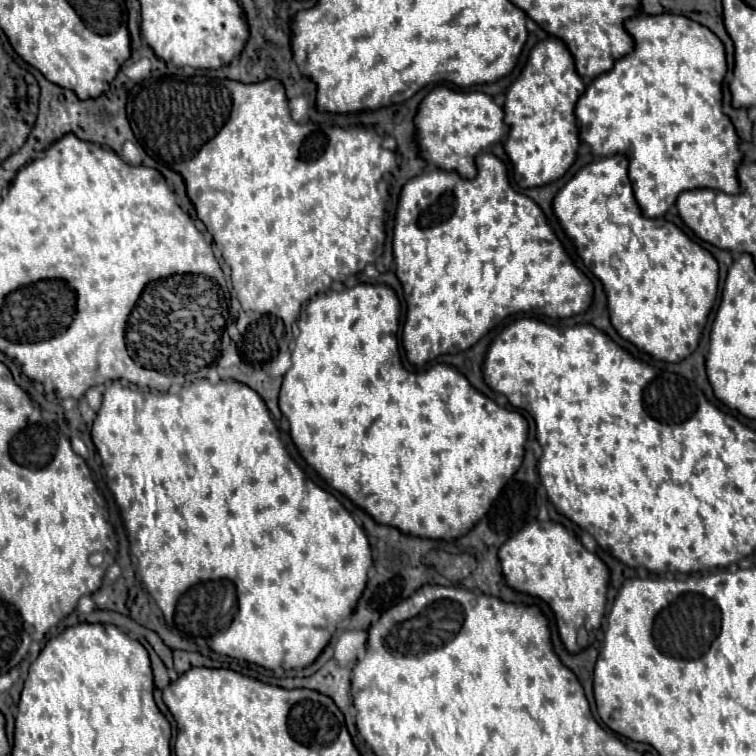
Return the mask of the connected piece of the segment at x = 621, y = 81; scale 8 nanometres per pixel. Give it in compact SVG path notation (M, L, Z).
M658 14L658 16L632 16L624 22L624 28L626 32L632 36L634 40L634 50L626 56L622 56L614 66L612 70L596 76L586 92L580 96L578 104L576 104L576 122L578 122L578 128L580 128L580 142L582 144L588 144L590 146L590 152L594 156L614 156L614 154L624 154L628 158L628 176L630 176L630 182L632 182L632 190L634 190L634 198L642 210L642 214L646 218L662 218L666 214L666 210L676 202L678 194L680 192L686 192L686 190L694 190L694 188L710 188L710 190L720 190L720 192L726 192L726 194L738 194L740 192L740 186L738 186L738 178L736 178L736 168L742 160L742 154L738 150L738 136L734 132L734 126L732 122L724 116L722 112L722 80L724 80L724 74L726 74L726 56L724 56L724 46L722 42L702 24L694 22L694 20L688 20L684 16L676 16L676 14Z

